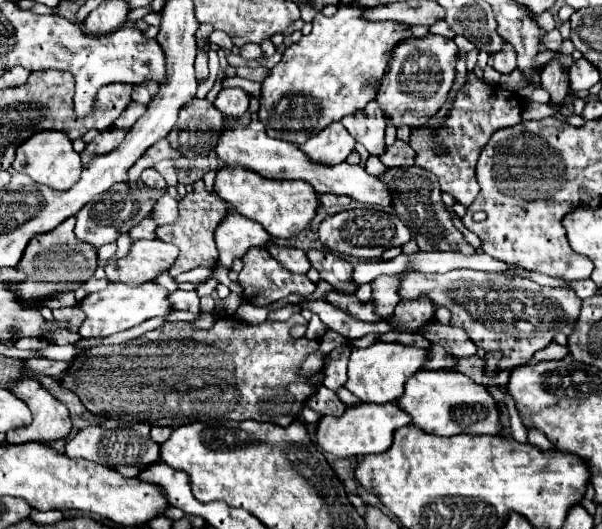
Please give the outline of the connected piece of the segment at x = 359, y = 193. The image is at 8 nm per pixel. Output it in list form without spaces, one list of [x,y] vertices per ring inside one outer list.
[[[225,118],[229,122],[229,130],[225,130],[225,138],[217,144],[217,158],[221,164],[241,164],[263,178],[271,180],[305,180],[313,186],[317,194],[345,194],[361,204],[377,204],[377,206],[391,206],[393,196],[391,188],[381,182],[377,176],[371,176],[365,172],[363,166],[351,166],[347,162],[335,164],[335,166],[323,166],[317,162],[311,162],[295,144],[277,140],[267,136],[265,126],[255,120],[249,126],[241,126],[235,118]]]

